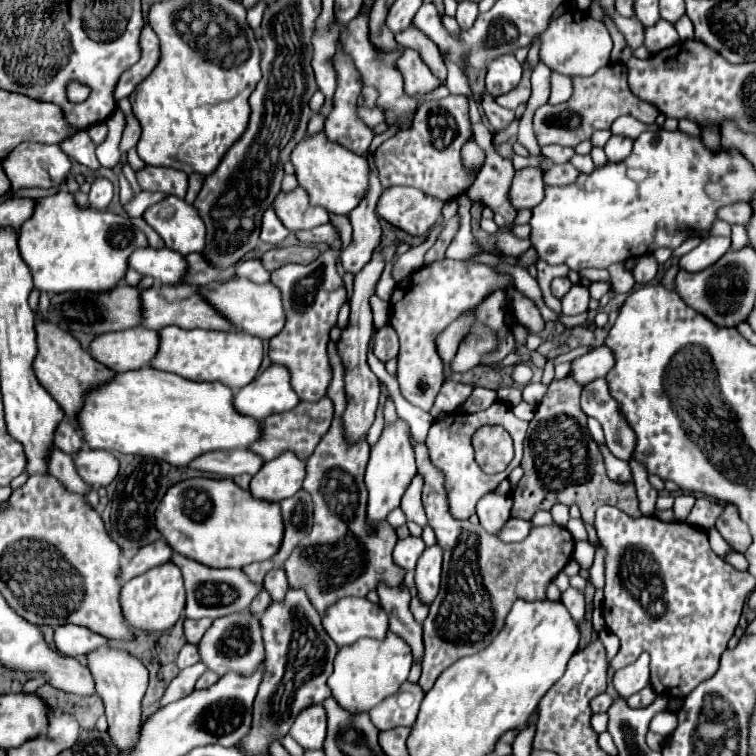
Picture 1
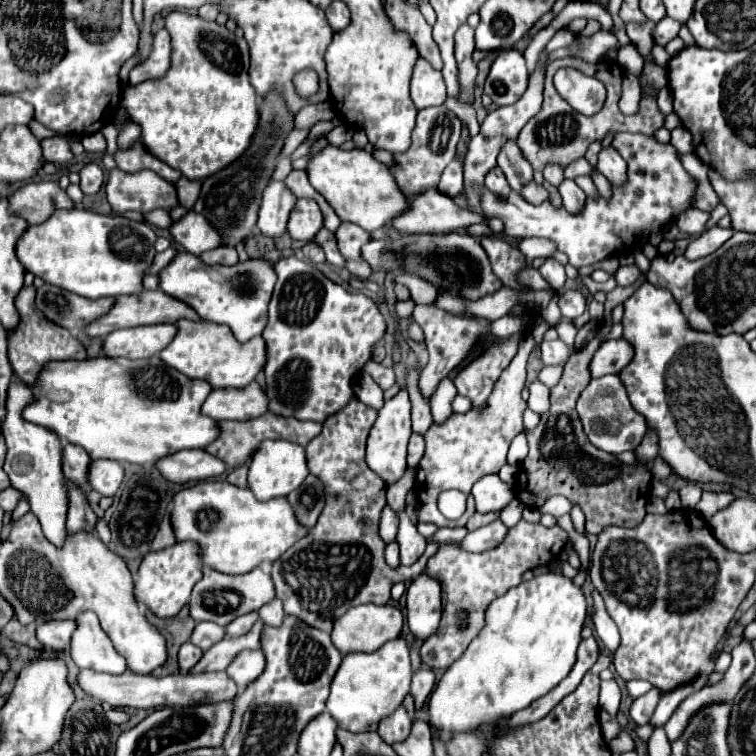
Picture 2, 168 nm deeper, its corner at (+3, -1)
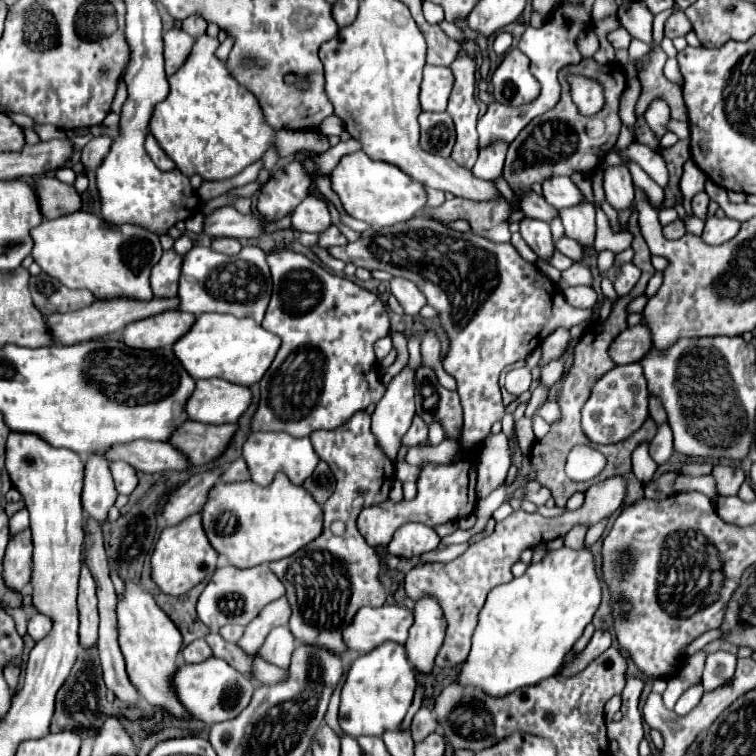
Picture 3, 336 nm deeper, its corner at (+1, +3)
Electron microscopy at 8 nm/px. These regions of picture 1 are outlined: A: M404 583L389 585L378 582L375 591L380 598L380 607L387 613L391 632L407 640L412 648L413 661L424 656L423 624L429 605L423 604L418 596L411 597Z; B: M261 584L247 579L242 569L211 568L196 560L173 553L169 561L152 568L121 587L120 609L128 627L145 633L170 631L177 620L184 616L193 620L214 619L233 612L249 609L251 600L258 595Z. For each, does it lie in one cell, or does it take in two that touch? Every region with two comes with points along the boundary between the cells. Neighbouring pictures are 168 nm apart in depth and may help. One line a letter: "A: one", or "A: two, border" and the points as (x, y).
A: two, border (411, 597), (408, 606), (409, 610), (413, 617), (421, 624)
B: two, border (168, 561), (171, 561), (182, 574), (184, 615)

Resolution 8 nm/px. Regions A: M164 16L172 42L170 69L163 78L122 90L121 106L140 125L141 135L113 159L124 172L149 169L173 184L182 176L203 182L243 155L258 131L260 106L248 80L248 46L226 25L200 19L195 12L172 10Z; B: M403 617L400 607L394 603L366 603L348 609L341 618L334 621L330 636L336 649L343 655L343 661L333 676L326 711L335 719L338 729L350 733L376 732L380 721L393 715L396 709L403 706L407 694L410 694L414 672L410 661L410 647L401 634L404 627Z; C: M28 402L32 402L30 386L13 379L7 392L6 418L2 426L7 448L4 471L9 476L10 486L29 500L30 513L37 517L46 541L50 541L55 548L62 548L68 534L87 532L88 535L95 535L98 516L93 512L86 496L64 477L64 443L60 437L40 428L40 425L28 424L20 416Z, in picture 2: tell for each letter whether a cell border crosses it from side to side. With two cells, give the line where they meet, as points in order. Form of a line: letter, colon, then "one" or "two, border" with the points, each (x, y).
A: two, border (140, 137), (144, 146), (150, 152), (176, 168), (182, 175)
B: two, border (401, 636), (383, 642), (370, 652), (353, 651), (343, 656)
C: two, border (68, 482), (69, 503), (65, 521), (65, 528), (68, 533)

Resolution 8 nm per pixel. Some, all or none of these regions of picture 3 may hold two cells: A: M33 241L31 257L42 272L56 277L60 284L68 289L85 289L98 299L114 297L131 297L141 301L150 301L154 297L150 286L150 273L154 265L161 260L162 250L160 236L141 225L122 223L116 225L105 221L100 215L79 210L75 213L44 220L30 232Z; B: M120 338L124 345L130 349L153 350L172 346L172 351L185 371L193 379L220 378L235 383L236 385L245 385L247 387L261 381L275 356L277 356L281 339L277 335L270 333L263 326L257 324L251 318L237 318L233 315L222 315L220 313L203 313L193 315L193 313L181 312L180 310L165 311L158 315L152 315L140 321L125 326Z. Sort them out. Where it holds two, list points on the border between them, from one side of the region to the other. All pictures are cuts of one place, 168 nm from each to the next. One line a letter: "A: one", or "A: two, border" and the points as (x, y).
A: one
B: two, border (196, 315), (189, 328), (172, 346)

